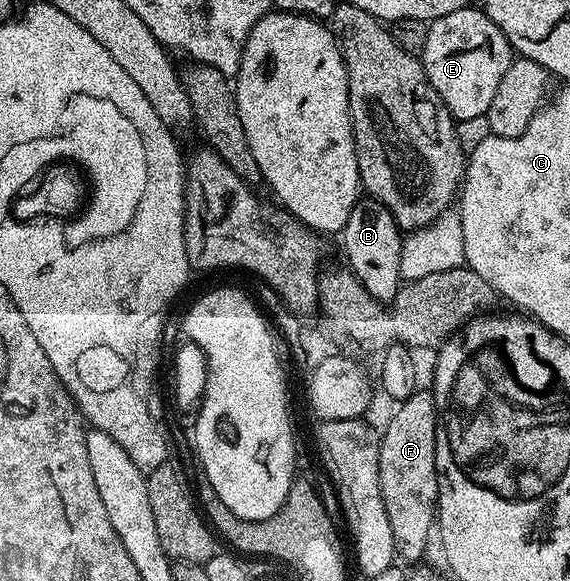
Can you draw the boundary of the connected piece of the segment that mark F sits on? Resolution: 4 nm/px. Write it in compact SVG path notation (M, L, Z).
M416 390L411 397L399 405L400 408L388 420L388 429L380 436L380 485L382 498L386 502L386 518L390 518L390 531L394 534L397 557L402 561L420 562L428 548L428 535L433 535L434 521L438 516L436 495L436 404L427 391Z

